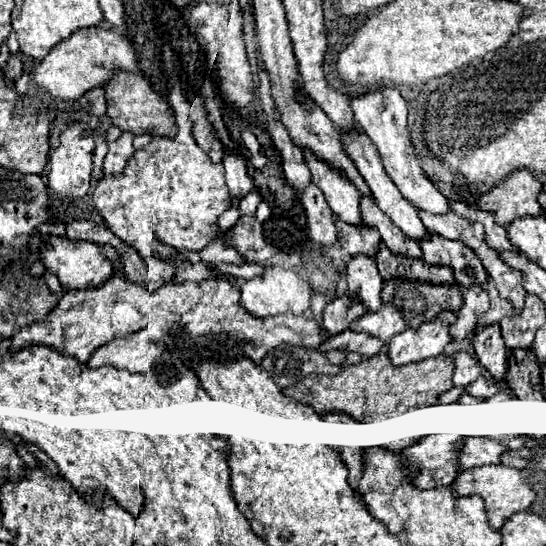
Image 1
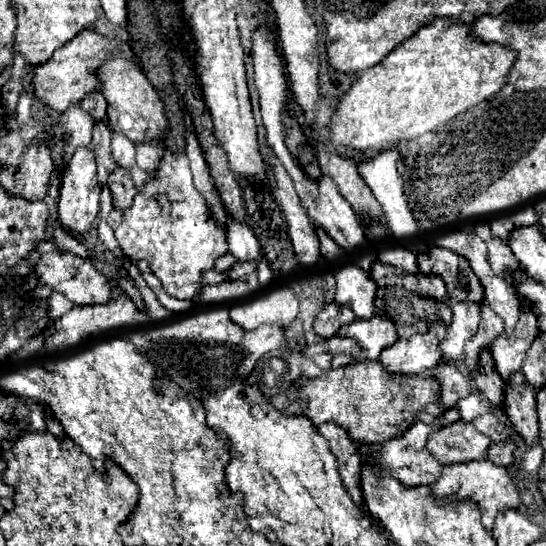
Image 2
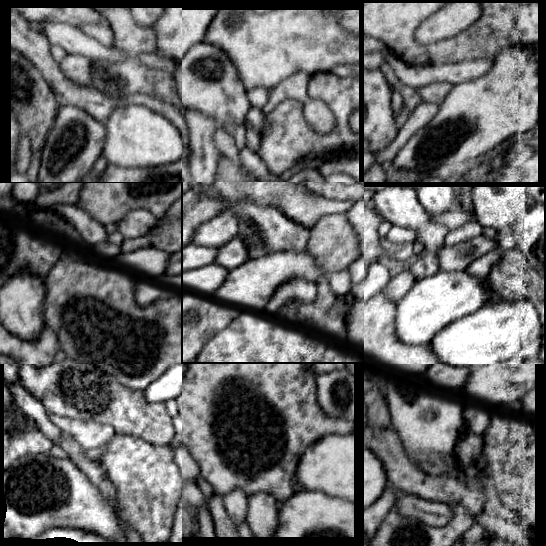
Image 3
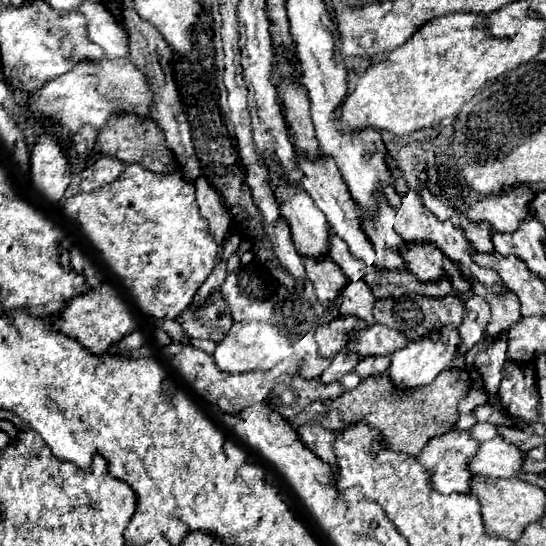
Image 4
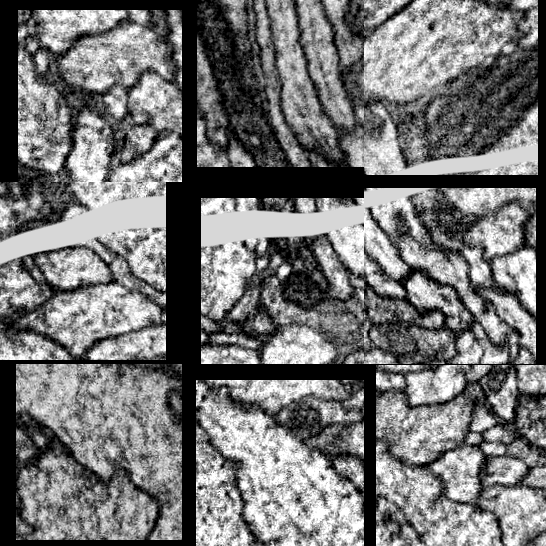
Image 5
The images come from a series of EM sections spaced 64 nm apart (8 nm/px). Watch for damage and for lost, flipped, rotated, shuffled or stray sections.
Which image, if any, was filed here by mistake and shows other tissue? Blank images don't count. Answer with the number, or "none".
3

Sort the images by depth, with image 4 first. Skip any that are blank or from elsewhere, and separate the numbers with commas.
4, 5, 1, 2

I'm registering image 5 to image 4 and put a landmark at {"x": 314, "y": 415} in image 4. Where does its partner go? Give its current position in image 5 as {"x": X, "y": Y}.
{"x": 340, "y": 438}

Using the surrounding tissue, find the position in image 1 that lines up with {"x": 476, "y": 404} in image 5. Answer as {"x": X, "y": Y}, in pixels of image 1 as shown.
{"x": 462, "y": 354}

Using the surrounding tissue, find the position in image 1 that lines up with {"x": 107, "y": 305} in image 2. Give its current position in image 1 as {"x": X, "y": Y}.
{"x": 99, "y": 288}

